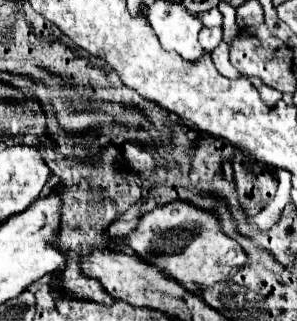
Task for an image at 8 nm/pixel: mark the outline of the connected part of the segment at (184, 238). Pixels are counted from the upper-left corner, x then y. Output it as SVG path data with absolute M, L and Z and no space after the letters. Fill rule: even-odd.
M174 202L166 208L158 208L146 218L142 214L136 228L128 236L120 238L120 242L134 250L144 262L158 266L166 276L170 276L170 280L178 282L192 294L198 294L216 282L224 282L246 262L244 250L236 244L236 240L220 232L220 224L212 212L192 208L184 202ZM162 214L174 214L174 222L164 224Z

